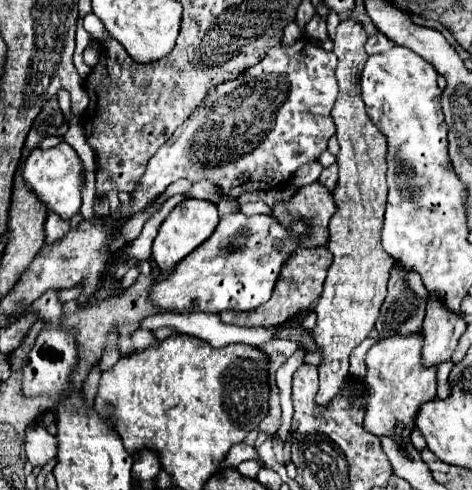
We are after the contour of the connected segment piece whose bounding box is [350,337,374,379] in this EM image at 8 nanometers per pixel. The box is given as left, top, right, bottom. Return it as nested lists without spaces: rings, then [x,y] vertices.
[[[368,337],[364,339],[350,355],[350,375],[354,379],[362,379],[364,377],[364,355],[368,353],[368,349],[374,345],[374,339]]]

